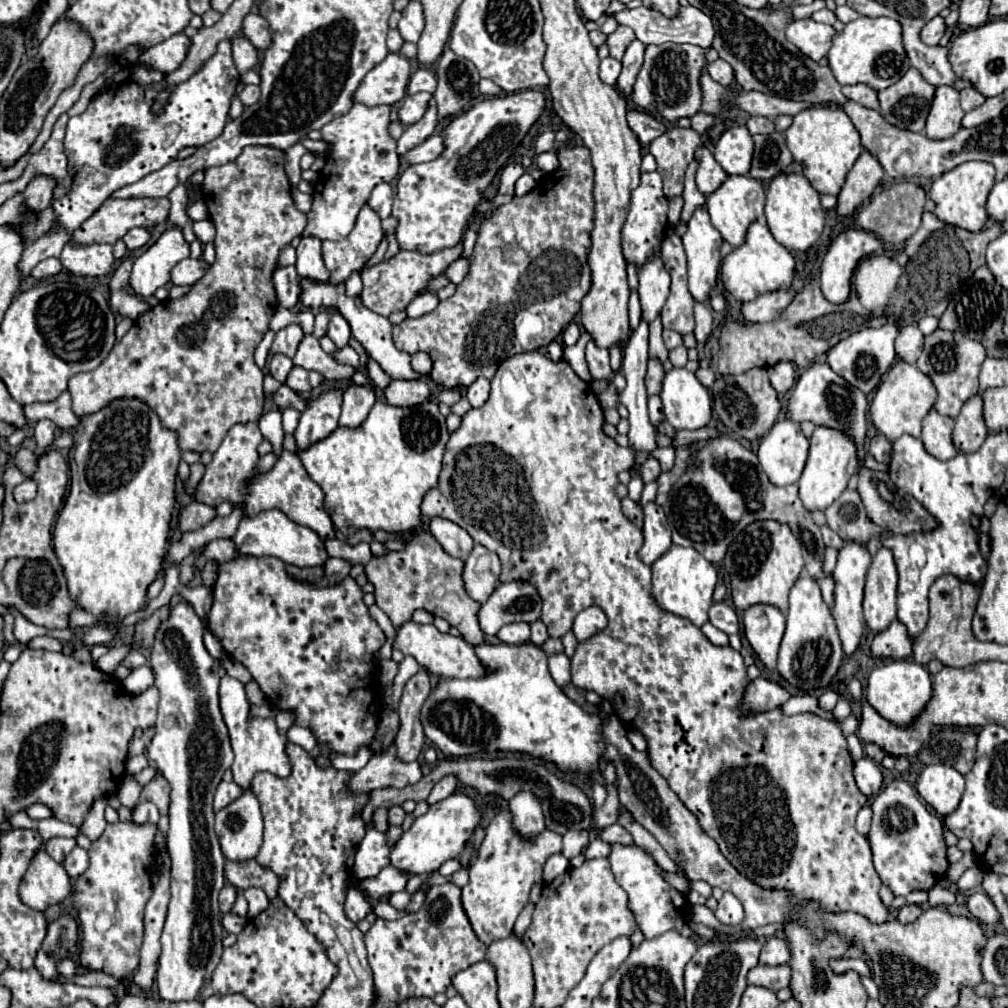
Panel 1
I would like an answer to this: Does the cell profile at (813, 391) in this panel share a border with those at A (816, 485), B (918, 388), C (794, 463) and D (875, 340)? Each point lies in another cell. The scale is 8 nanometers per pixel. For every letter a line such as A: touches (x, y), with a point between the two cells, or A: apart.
A: touches (846, 433)
B: touches (868, 407)
C: touches (793, 420)
D: touches (845, 378)

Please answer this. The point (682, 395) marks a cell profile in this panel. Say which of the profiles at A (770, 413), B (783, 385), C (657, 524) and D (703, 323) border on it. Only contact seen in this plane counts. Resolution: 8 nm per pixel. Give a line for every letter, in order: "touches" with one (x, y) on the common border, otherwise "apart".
A: touches (712, 402)
B: apart
C: apart
D: apart

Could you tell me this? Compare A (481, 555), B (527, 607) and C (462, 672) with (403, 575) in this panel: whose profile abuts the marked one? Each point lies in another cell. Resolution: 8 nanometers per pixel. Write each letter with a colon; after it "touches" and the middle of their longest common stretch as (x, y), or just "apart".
A: touches (465, 587)
B: touches (479, 625)
C: touches (467, 641)

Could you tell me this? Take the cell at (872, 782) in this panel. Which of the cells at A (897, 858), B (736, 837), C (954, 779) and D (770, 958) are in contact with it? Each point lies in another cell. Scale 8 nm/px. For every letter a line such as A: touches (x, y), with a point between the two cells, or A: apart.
A: touches (879, 791)
B: touches (856, 783)
C: apart
D: apart

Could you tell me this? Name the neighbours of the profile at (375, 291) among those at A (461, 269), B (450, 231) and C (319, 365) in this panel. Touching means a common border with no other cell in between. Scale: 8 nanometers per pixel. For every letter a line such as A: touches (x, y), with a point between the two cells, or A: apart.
A: touches (452, 262)
B: touches (430, 252)
C: apart

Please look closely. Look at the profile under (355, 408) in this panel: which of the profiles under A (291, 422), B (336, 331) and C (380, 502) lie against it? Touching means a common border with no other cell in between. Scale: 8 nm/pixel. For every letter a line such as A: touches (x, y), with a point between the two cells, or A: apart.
A: apart
B: apart
C: touches (363, 421)

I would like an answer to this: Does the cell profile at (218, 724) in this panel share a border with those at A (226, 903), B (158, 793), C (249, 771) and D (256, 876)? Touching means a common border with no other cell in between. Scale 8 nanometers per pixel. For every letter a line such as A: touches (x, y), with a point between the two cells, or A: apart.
A: touches (218, 899)
B: touches (169, 791)
C: touches (225, 723)
D: touches (224, 871)

